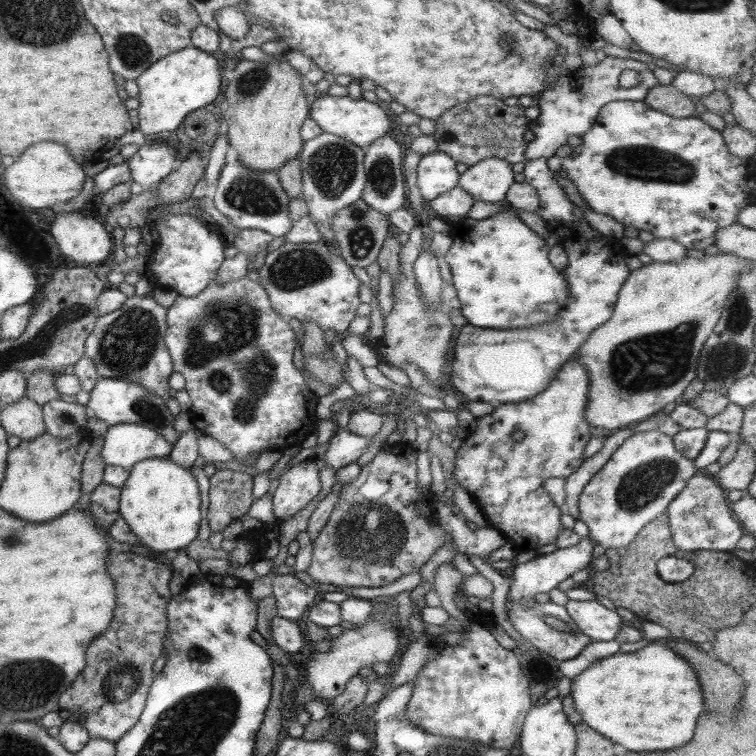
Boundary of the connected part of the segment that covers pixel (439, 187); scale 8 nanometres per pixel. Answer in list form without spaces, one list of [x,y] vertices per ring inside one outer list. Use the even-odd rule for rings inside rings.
[[[438,150],[421,156],[417,185],[424,200],[434,200],[458,184],[461,174],[456,171],[456,163],[449,154]]]

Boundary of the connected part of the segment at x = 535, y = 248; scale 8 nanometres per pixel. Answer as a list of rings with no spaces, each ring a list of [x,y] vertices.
[[[507,206],[498,214],[474,220],[466,216],[463,220],[452,222],[450,236],[453,239],[451,248],[443,258],[452,271],[452,281],[462,302],[462,314],[467,324],[478,328],[530,328],[542,322],[554,320],[558,308],[566,306],[568,288],[564,276],[552,268],[548,260],[548,246],[544,238],[540,238],[528,228]]]

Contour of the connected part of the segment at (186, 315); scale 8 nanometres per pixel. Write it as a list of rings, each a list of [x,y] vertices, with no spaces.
[[[248,277],[229,281],[228,283],[219,282],[214,279],[200,294],[192,297],[178,295],[174,304],[168,308],[166,318],[168,323],[167,333],[165,334],[166,348],[173,360],[174,372],[180,373],[186,379],[184,390],[188,392],[192,400],[190,411],[194,412],[196,416],[200,416],[200,420],[206,423],[206,427],[203,427],[201,432],[219,440],[219,442],[232,452],[233,459],[242,463],[243,467],[248,466],[244,463],[247,458],[252,458],[253,456],[259,457],[266,450],[278,449],[283,451],[291,445],[303,444],[308,434],[314,432],[315,425],[318,423],[316,405],[319,397],[310,391],[306,380],[304,380],[304,376],[298,371],[298,368],[296,368],[292,361],[294,348],[296,348],[294,329],[290,327],[286,318],[280,316],[280,314],[276,314],[272,309],[268,293],[260,282],[252,281]]]

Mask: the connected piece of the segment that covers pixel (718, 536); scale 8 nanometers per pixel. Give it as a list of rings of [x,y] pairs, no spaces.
[[[694,475],[668,504],[665,513],[669,518],[672,540],[680,550],[698,554],[704,550],[732,552],[736,548],[735,544],[746,530],[732,519],[726,493],[710,476]]]

